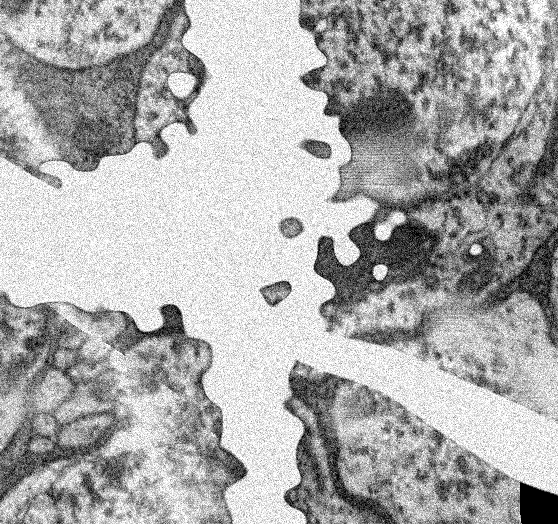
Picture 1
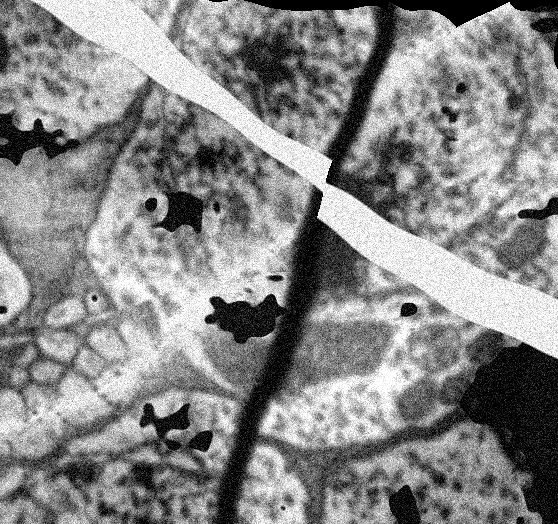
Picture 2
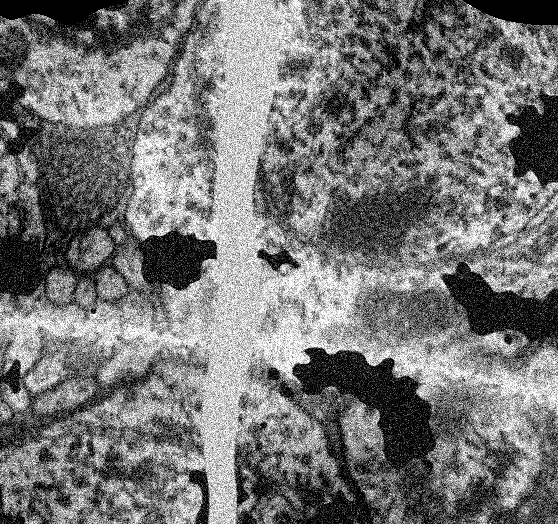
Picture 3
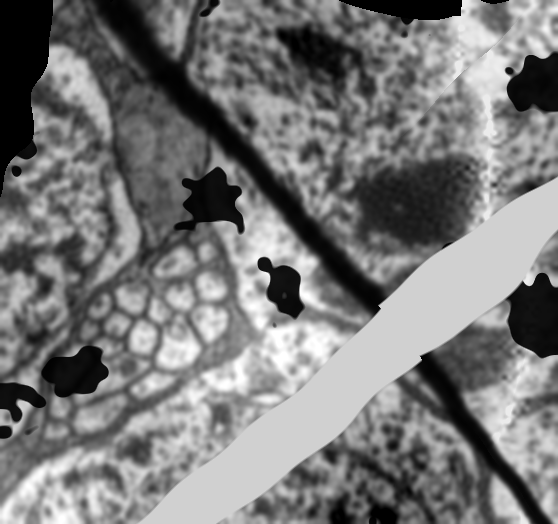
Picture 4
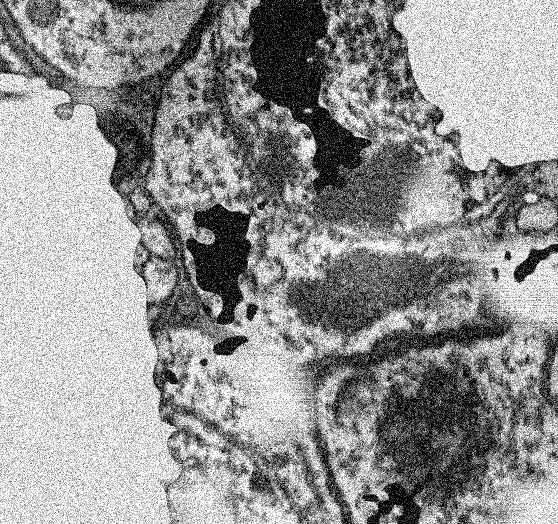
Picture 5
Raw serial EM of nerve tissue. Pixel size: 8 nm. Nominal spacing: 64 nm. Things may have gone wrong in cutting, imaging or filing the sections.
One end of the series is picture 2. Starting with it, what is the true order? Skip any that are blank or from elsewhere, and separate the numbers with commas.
2, 4, 1, 5, 3

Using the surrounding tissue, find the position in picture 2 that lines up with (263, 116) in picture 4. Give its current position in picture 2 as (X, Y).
(216, 148)

